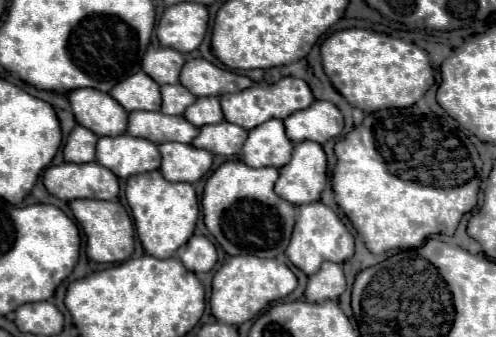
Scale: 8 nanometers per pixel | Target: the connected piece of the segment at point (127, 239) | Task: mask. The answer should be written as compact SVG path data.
M73 200L71 212L87 236L87 256L93 262L123 262L133 254L133 222L119 202Z

